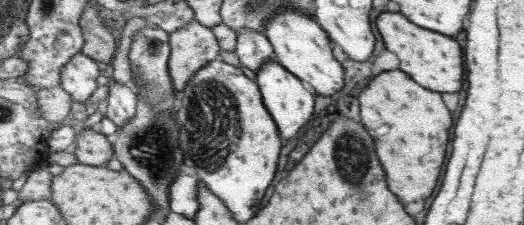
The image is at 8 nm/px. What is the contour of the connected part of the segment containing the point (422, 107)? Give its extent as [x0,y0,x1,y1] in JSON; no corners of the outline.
[357,70,450,203]

